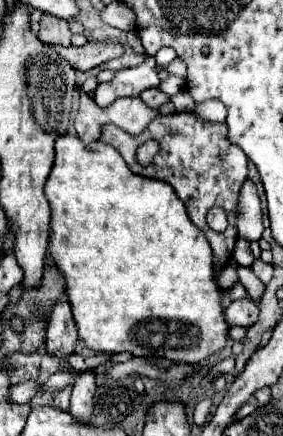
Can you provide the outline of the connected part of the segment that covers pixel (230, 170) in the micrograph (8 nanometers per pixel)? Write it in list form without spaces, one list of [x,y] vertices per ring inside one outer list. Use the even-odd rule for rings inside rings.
[[[174,112],[174,114],[166,114],[158,120],[152,120],[140,136],[130,136],[128,132],[120,130],[118,126],[108,124],[102,128],[100,140],[104,144],[112,144],[122,154],[122,158],[126,160],[130,170],[134,170],[136,174],[146,176],[146,178],[156,178],[156,180],[162,180],[162,182],[168,182],[174,186],[178,198],[186,204],[190,220],[206,234],[206,238],[212,246],[214,276],[218,276],[232,258],[234,242],[238,238],[234,214],[236,214],[240,186],[246,182],[246,176],[248,176],[246,154],[240,146],[232,146],[228,142],[226,124],[200,122],[194,118],[192,112]],[[146,140],[158,140],[162,148],[160,148],[160,156],[156,156],[150,166],[142,168],[136,162],[136,148]],[[214,206],[224,208],[228,214],[228,228],[224,234],[214,232],[206,222],[206,214]]]

